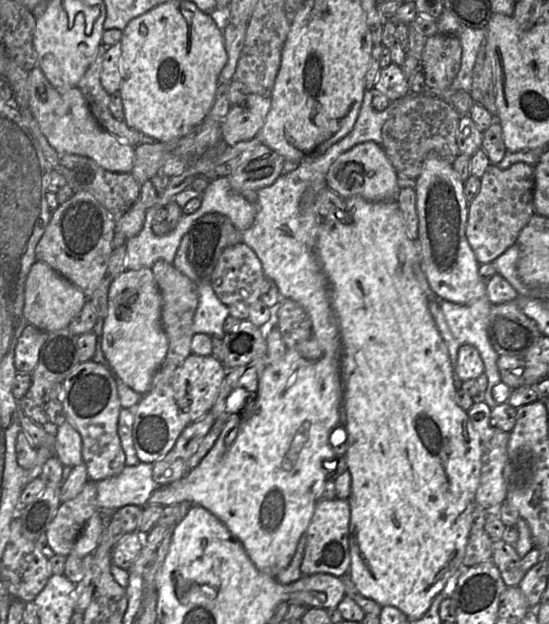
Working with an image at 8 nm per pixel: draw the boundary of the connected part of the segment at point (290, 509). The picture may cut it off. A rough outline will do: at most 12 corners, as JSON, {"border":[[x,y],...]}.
{"border":[[314,337],[268,363],[199,465],[147,505],[215,515],[276,577],[344,426]]}

